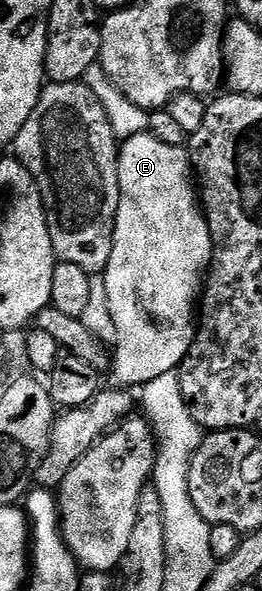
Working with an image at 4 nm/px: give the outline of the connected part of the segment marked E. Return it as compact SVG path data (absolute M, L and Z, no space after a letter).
M148 132L140 136L127 138L121 143L118 152L118 175L120 176L120 204L118 205L118 215L114 225L112 256L108 260L104 271L106 291L108 292L108 308L112 312L112 324L116 324L116 332L112 336L112 370L114 366L114 378L118 381L115 383L119 387L141 388L146 382L155 380L158 376L177 371L183 360L185 360L186 353L190 351L196 329L196 303L199 301L204 279L207 277L210 263L214 257L214 245L210 239L210 229L200 205L199 195L196 193L194 186L194 190L190 187L190 178L192 182L191 160L189 153L183 147L160 144L160 140L156 140Z

